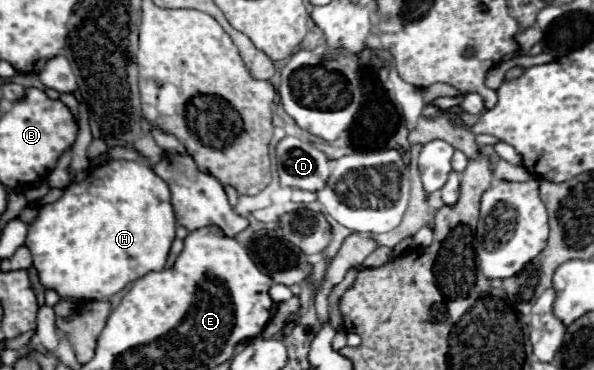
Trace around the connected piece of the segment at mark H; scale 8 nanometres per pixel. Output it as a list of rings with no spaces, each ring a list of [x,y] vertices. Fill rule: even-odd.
[[[119,159],[97,167],[85,181],[67,185],[61,199],[43,205],[35,223],[29,225],[25,245],[33,255],[33,267],[39,273],[41,285],[57,291],[61,299],[81,303],[85,299],[109,299],[141,275],[163,271],[175,229],[177,223],[169,203],[167,183],[147,163]]]

